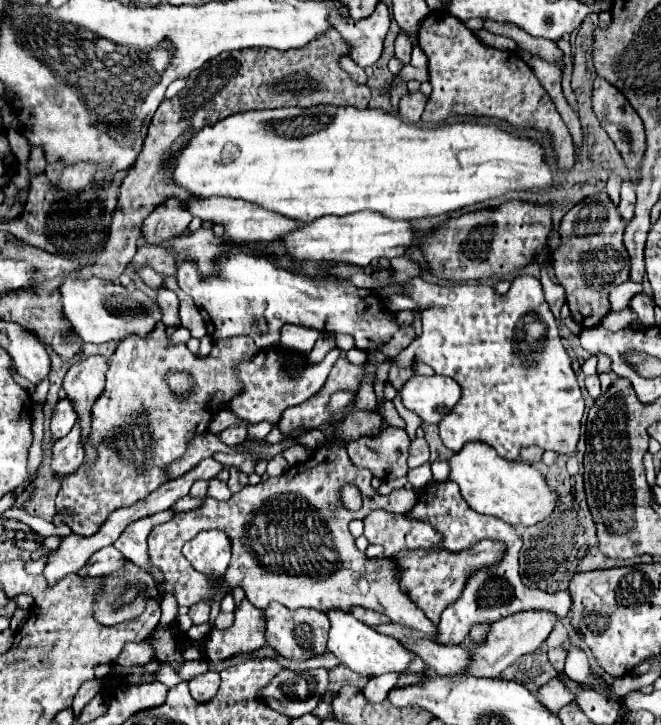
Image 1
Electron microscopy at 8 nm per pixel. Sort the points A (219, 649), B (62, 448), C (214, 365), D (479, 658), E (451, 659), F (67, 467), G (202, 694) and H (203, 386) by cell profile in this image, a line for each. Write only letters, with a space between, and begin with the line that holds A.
A
B F
C H
D
E
G

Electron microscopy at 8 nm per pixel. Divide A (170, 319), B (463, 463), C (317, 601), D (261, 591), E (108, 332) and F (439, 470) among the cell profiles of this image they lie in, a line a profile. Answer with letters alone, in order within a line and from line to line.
A
B
C D
E
F

